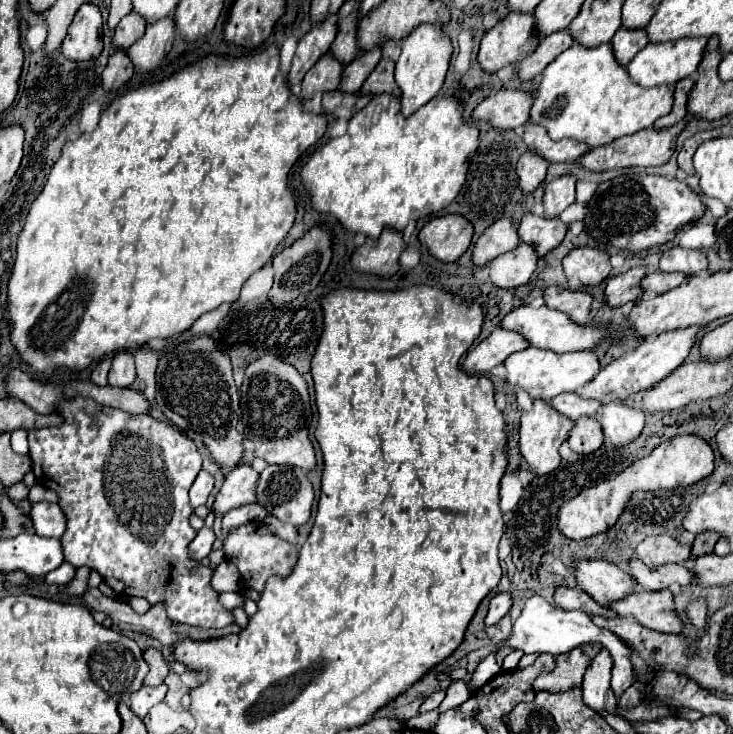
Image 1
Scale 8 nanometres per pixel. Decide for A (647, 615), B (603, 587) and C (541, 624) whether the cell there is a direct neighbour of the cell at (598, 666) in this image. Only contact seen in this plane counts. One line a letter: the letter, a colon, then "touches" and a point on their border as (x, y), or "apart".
A: apart
B: apart
C: touches (610, 671)

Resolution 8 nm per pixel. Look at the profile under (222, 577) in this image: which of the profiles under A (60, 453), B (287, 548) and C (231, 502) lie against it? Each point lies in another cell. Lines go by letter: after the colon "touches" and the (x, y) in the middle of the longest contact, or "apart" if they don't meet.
A: touches (211, 583)
B: touches (237, 570)
C: apart

